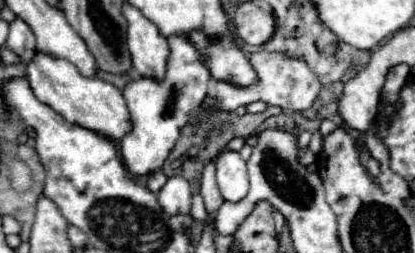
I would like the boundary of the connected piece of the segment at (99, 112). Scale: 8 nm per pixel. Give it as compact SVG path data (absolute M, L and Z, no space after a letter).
M36 53L34 59L26 65L24 75L34 91L34 95L50 105L56 113L66 117L66 121L102 133L110 139L122 139L122 133L130 129L130 121L126 121L126 101L122 101L122 91L112 83L98 77L84 77L72 63L66 59L58 59L46 53Z

